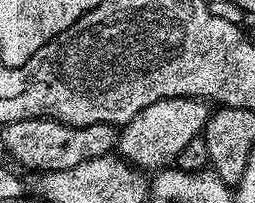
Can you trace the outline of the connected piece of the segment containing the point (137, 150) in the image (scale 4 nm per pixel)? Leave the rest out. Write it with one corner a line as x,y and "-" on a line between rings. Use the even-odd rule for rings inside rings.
174,96
153,102
153,106
145,106
141,114
118,129
118,155
140,170
162,169
178,161
181,150
202,133
208,115
208,105
194,96

